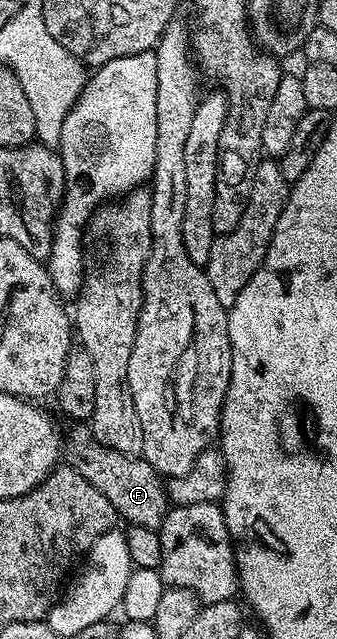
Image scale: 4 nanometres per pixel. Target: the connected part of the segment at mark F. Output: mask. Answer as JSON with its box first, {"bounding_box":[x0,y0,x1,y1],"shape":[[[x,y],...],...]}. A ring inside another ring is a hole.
{"bounding_box":[61,424,169,530],"shape":[[[75,424],[71,431],[66,431],[65,445],[61,454],[66,465],[72,466],[109,504],[113,504],[116,515],[123,518],[125,523],[132,526],[140,525],[143,528],[158,530],[163,523],[163,518],[169,509],[169,499],[167,497],[167,487],[164,479],[153,469],[142,456],[122,454],[108,446],[102,446],[95,434],[91,431],[90,425]]]}

